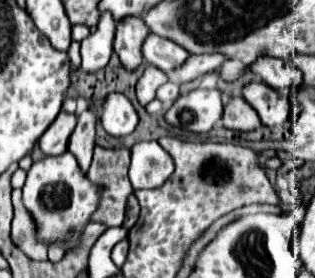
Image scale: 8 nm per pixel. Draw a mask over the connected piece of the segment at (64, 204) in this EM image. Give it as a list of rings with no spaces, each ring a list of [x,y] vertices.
[[[70,151],[36,161],[28,171],[22,193],[22,203],[34,219],[38,241],[46,245],[60,243],[66,253],[80,245],[82,231],[92,221],[92,215],[100,203],[100,189],[86,179],[86,173],[78,167],[78,161]]]

